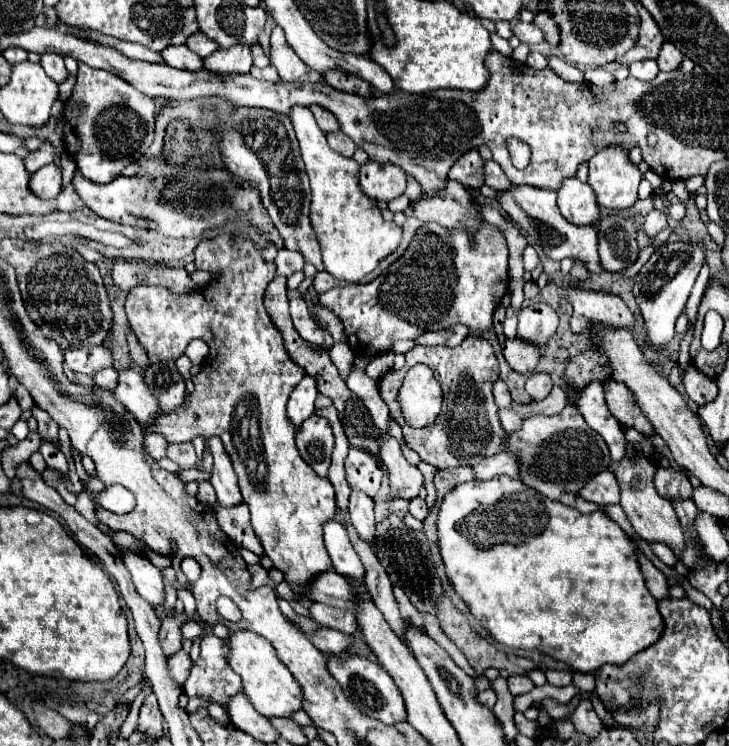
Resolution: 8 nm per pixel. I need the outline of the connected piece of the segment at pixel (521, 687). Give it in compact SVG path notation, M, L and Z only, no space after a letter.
M517 675L517 677L509 677L507 679L507 685L509 685L509 691L513 697L517 695L523 695L523 693L529 693L535 685L533 681L527 677L527 675Z

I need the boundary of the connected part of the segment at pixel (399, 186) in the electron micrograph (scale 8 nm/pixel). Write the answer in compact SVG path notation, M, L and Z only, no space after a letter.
M369 159L361 165L361 189L381 201L391 201L405 191L407 173L393 163L377 163Z

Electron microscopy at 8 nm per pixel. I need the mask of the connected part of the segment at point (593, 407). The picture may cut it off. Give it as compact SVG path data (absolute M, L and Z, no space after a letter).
M593 381L589 387L581 391L581 395L575 399L575 407L587 421L591 429L595 429L605 443L609 445L611 459L617 461L625 457L625 443L623 443L623 427L617 419L613 419L605 395L603 395L603 381Z

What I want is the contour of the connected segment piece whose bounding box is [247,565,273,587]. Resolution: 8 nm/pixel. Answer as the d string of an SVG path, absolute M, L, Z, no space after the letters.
M249 565L247 567L249 569L249 573L253 575L253 585L269 585L269 587L273 587L273 583L269 581L269 577L267 577L267 571L261 567L261 565Z

